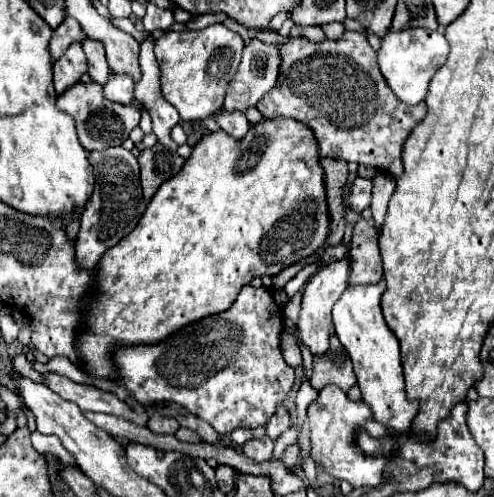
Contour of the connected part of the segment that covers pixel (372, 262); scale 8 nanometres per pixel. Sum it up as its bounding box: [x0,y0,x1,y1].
[350,220,382,286]

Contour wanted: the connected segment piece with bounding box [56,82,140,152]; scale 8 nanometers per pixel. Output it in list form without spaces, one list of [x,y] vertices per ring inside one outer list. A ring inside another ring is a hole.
[[[96,82],[72,84],[66,92],[58,94],[56,106],[58,106],[58,110],[62,110],[74,118],[76,128],[78,128],[78,138],[88,152],[106,150],[110,146],[120,146],[130,136],[132,128],[136,128],[140,122],[140,112],[136,106],[128,106],[128,104],[124,106],[118,102],[108,102],[102,96],[102,86]]]

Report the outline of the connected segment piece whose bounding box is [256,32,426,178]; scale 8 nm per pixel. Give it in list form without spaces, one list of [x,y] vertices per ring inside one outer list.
[[[344,32],[340,40],[326,40],[322,44],[312,44],[306,38],[290,38],[282,48],[282,66],[276,90],[264,96],[264,102],[256,106],[264,118],[292,118],[306,124],[314,140],[318,142],[320,158],[344,158],[346,162],[356,162],[364,166],[374,166],[380,172],[388,172],[392,178],[398,178],[398,150],[404,148],[406,138],[426,116],[426,104],[400,106],[392,98],[392,90],[384,86],[384,76],[376,66],[376,52],[368,44],[362,32]]]

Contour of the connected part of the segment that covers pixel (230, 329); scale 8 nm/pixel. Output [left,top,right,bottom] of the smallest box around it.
[116,286,294,434]

